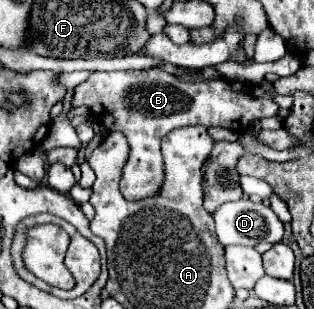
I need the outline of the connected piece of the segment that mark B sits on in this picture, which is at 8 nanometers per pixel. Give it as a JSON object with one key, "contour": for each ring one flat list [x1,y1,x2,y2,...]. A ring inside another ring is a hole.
{"contour":[[162,68,152,70,126,70,126,72,92,72,90,78,74,88,72,106,88,106,94,120,98,120,108,132,122,132,130,144,128,160,122,168,120,192,126,200,140,200,156,194,162,180,162,154,160,140,170,130,190,124,222,126,236,132,248,130,254,118,276,116,278,106,270,96,254,96,242,92,242,84,214,78,186,82]]}

